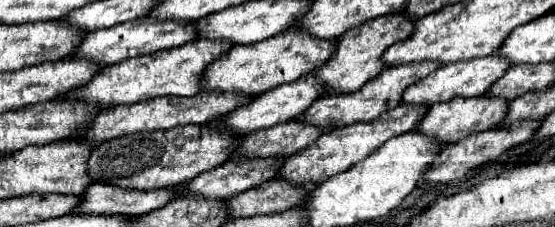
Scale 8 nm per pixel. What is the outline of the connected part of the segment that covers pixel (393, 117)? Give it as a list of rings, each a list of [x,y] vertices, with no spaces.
[[[399,104],[397,108],[387,110],[383,116],[379,116],[371,122],[357,122],[351,126],[337,128],[329,134],[323,134],[315,140],[315,144],[311,144],[309,148],[305,148],[299,154],[293,154],[287,158],[279,172],[279,178],[285,178],[293,184],[309,184],[309,186],[313,184],[315,186],[339,172],[345,172],[353,164],[365,160],[371,152],[375,152],[389,138],[395,138],[395,136],[401,136],[405,132],[413,130],[423,120],[427,110],[429,110],[429,104],[423,104],[423,106],[421,104]]]

